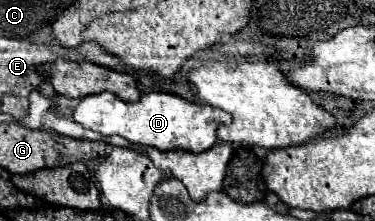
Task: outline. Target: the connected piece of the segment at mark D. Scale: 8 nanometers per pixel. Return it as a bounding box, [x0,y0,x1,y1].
[73,91,231,153]

